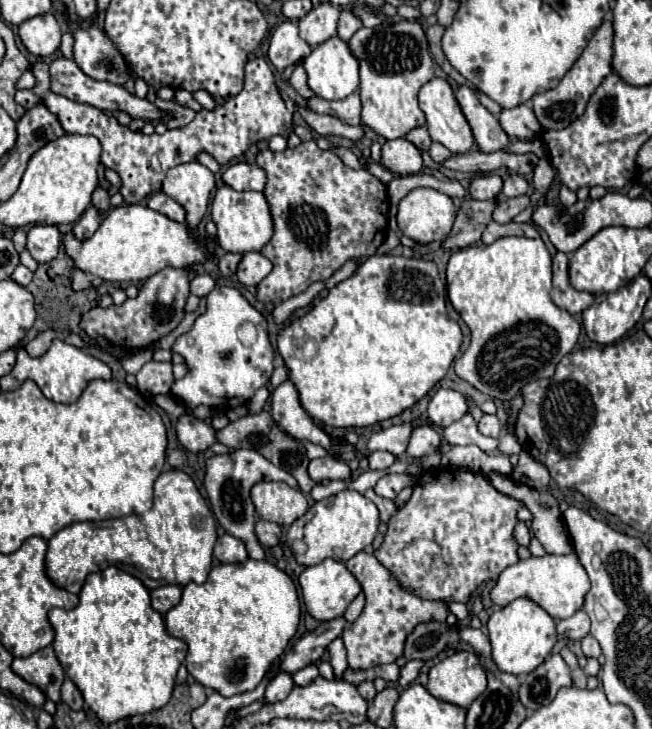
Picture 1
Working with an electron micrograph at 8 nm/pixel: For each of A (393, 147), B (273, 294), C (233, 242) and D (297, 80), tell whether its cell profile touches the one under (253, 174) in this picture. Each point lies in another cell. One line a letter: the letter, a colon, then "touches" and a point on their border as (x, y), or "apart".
A: apart
B: touches (265, 174)
C: touches (240, 190)
D: apart

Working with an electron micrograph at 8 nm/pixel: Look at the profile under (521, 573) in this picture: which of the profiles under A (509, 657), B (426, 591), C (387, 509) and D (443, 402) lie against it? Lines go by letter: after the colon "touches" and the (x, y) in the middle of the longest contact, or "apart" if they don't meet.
A: touches (533, 602)
B: touches (505, 568)
C: apart
D: apart

